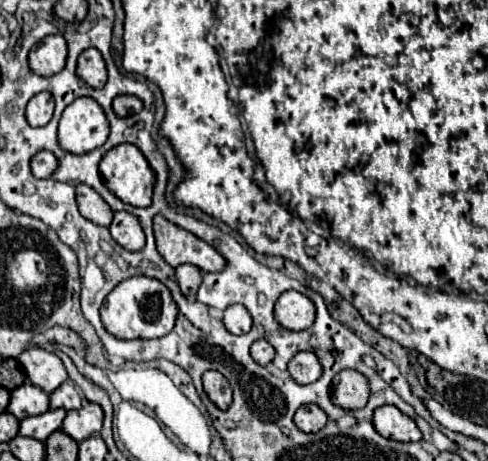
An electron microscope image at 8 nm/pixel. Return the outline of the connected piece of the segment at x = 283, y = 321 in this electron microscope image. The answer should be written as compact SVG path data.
M286 291L276 301L274 315L282 327L292 331L304 331L314 323L316 307L304 293Z

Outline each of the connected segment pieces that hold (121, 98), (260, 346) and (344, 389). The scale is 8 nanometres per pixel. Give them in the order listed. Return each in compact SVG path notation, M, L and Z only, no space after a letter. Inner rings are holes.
M118 95L114 99L114 111L118 113L118 117L128 117L128 115L140 113L142 107L144 107L142 101L134 95Z
M258 339L258 341L254 341L250 353L252 353L254 361L260 363L260 365L268 365L268 363L272 363L272 359L274 359L274 355L276 355L274 347L272 347L266 339Z
M344 369L332 379L332 401L342 409L362 409L370 397L366 375L356 369Z

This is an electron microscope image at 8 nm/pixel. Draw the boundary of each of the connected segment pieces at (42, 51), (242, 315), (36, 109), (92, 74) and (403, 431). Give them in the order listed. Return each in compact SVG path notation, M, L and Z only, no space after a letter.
M48 35L30 51L30 67L34 73L48 77L64 69L66 57L68 57L66 39L62 35Z
M230 305L224 311L224 327L234 333L234 335L242 335L248 333L252 327L252 317L248 313L248 309L244 305Z
M42 91L28 101L26 119L32 127L46 125L52 119L52 113L54 113L54 97L48 91Z
M94 47L80 53L76 73L80 79L84 79L94 89L104 87L108 81L108 71L106 71L106 63L102 59L102 53Z
M382 405L374 411L372 417L374 427L378 433L382 433L388 439L394 441L420 441L422 433L416 425L416 421L408 415L404 415L398 407L394 405Z

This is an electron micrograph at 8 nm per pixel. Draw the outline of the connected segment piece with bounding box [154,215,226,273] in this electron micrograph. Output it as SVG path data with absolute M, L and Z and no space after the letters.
M162 215L154 217L154 237L160 255L172 267L192 263L206 273L218 273L226 267L226 259L212 245Z

